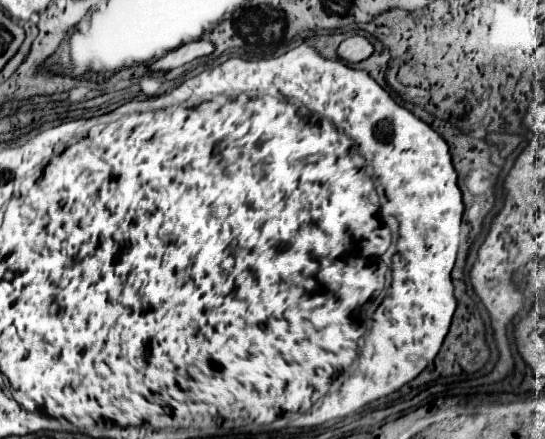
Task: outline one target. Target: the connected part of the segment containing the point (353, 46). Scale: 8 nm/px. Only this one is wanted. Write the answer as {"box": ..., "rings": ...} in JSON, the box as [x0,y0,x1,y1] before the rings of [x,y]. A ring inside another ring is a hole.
{"box":[338,36,372,62],"rings":[[[350,36],[338,46],[338,56],[346,62],[360,62],[372,54],[372,44],[364,36]]]}

